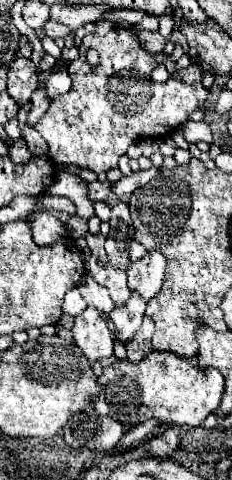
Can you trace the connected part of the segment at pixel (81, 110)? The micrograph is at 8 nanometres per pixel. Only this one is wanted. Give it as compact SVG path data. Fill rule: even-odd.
M113 28L105 36L89 34L83 40L83 46L79 48L79 58L73 60L67 66L67 72L69 72L69 76L73 80L71 90L67 94L55 96L51 100L51 106L45 112L45 116L35 124L35 130L49 144L49 156L53 160L61 162L61 164L75 164L79 168L93 170L95 174L107 172L111 168L117 168L117 160L123 154L127 154L127 148L133 142L137 142L141 138L159 138L159 136L169 134L177 126L183 126L187 122L187 118L195 110L199 110L199 106L207 104L209 92L201 84L203 72L201 72L201 68L195 62L189 64L187 70L175 72L163 84L151 82L151 70L155 66L157 66L155 58L141 48L137 36L133 32L129 32L129 30ZM89 48L95 48L99 52L99 64L95 68L89 66L87 58L85 58L85 54L87 54Z

